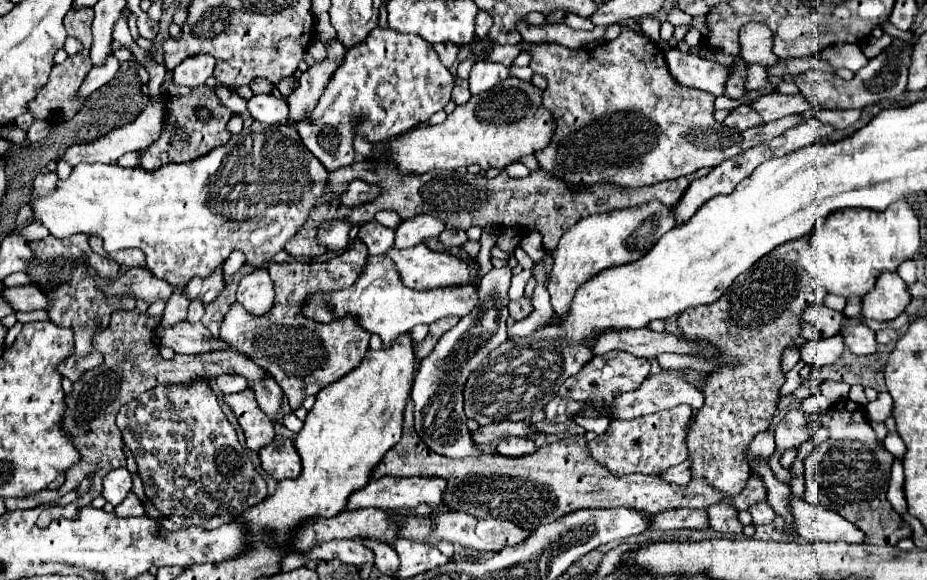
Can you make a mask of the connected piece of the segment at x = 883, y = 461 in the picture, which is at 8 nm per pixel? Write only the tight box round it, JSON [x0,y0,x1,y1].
[805,401,911,545]

